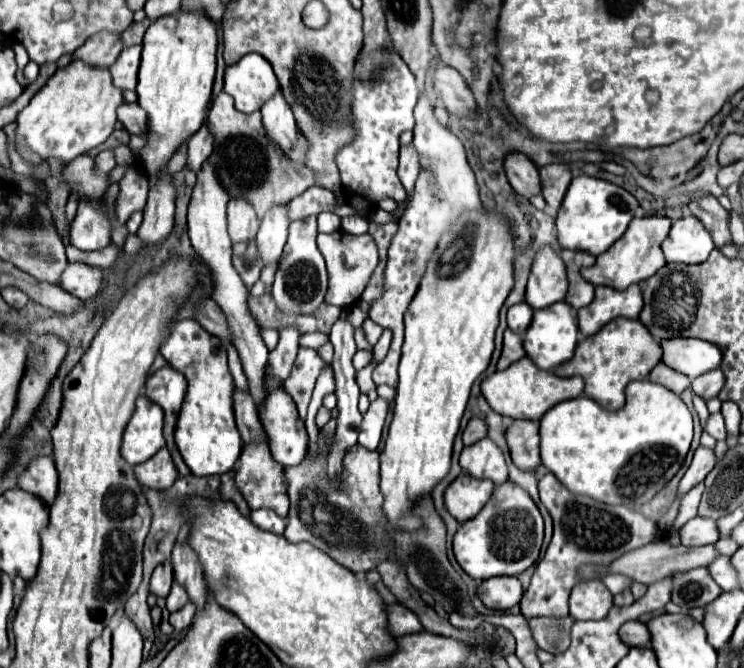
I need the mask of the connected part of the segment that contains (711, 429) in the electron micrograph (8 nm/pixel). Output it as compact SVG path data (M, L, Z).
M711 414L705 426L705 432L709 432L715 440L725 440L725 424L723 424L723 416L721 414Z

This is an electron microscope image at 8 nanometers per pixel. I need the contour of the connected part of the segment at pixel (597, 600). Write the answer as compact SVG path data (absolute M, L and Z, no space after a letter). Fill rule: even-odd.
M599 580L581 582L569 598L569 614L575 620L603 620L613 608L613 594Z

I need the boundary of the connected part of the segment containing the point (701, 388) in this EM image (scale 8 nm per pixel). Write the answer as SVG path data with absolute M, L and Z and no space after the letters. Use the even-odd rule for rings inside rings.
M715 370L711 374L703 374L703 376L695 378L693 384L691 384L693 392L697 396L701 396L703 400L711 400L711 398L719 396L723 386L725 386L725 376L723 376L721 370Z

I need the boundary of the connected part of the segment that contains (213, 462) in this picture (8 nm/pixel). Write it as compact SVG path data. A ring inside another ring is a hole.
M193 318L175 320L169 336L163 340L161 354L165 360L187 378L187 398L179 412L175 430L177 448L195 476L213 476L229 472L243 448L243 440L231 414L233 376L227 368L227 352L219 338L203 330Z

